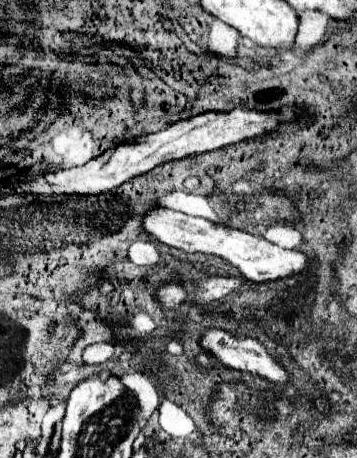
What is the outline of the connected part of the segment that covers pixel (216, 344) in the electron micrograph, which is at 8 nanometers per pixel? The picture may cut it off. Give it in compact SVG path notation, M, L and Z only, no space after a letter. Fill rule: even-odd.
M207 328L199 338L199 346L205 352L209 352L211 356L215 356L229 370L239 370L239 372L245 372L245 374L253 374L253 376L265 378L273 384L287 384L291 380L291 374L287 372L287 368L267 350L265 344L261 344L253 336L247 336L247 334L235 336L227 330L223 330L223 328Z

